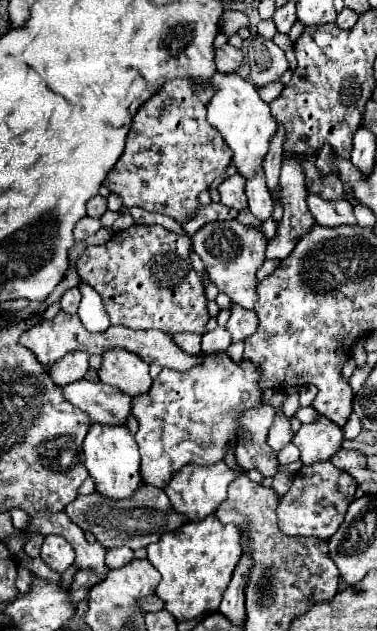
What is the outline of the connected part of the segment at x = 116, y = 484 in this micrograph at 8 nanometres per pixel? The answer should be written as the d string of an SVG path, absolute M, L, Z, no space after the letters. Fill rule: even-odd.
M92 423L84 439L84 457L86 457L86 467L90 471L90 477L96 481L96 491L106 497L126 499L142 485L140 471L138 471L140 469L138 445L126 425L108 427L108 425Z

